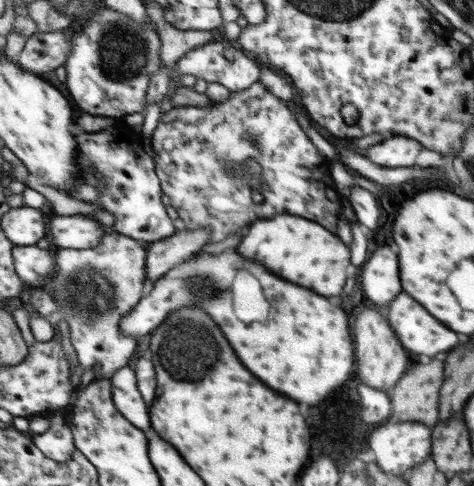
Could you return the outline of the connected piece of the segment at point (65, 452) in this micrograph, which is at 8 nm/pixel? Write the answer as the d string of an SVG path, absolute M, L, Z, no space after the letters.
M59 413L58 417L46 418L50 428L46 432L34 437L34 444L48 457L66 462L76 452L74 437L69 424L68 416Z

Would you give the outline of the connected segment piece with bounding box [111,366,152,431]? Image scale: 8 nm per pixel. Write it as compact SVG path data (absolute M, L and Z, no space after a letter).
M126 366L112 376L113 400L122 416L127 417L143 431L152 426L150 408L141 395L137 376L132 368Z

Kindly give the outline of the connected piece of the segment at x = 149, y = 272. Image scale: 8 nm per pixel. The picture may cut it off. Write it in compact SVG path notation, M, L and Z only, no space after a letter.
M210 229L178 231L166 239L152 243L146 255L146 276L148 283L164 276L171 268L187 261L211 240Z

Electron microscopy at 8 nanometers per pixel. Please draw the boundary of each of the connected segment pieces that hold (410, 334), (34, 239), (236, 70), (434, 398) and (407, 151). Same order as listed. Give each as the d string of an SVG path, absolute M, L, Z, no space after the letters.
M408 294L398 295L394 299L394 308L388 312L394 332L402 336L402 344L408 350L422 356L436 356L458 344L458 334L430 316L414 298Z
M12 208L3 214L1 227L12 244L36 245L47 234L47 222L51 215L52 213L45 208Z
M210 42L205 45L194 47L190 52L184 54L179 61L175 62L175 70L179 74L192 74L197 78L202 78L208 82L222 84L230 89L230 92L244 91L246 88L252 87L256 80L260 79L260 66L246 58L244 52L236 50L234 46L230 46L232 42Z
M434 360L430 364L418 364L406 376L394 385L389 393L392 399L391 415L389 422L414 421L424 423L433 428L439 422L440 415L440 392L442 384L445 383L444 364L440 360Z
M396 135L370 146L366 156L386 168L406 168L416 162L422 147L420 141L412 137Z

